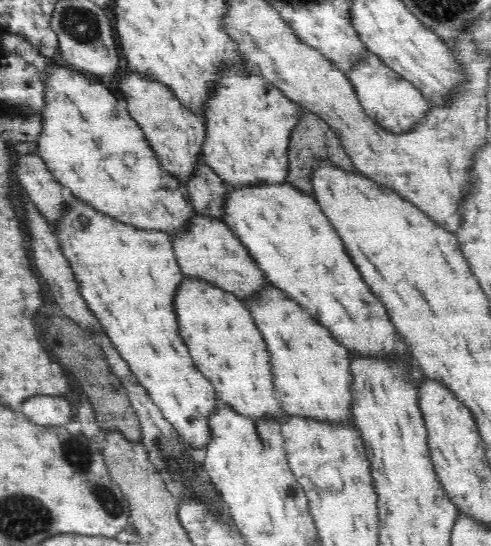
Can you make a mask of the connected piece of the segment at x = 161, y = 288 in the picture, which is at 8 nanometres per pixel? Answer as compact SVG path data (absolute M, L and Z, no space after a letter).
M84 205L72 207L66 223L60 227L60 243L64 253L70 257L76 278L82 282L82 295L98 320L102 331L111 339L121 357L128 363L134 375L150 394L153 402L160 408L163 416L176 428L184 443L191 449L208 449L214 441L212 417L220 407L215 387L196 367L188 346L180 333L176 313L176 293L186 278L176 252L174 240L168 232L138 233L116 221L106 221L98 217L92 209Z

